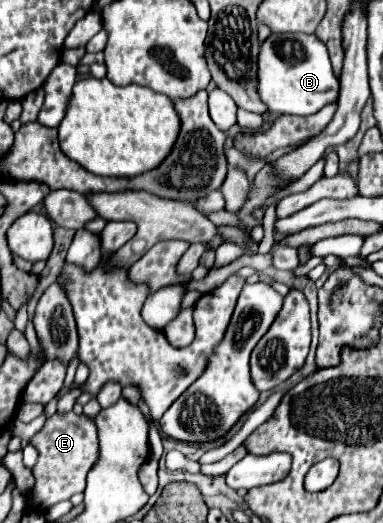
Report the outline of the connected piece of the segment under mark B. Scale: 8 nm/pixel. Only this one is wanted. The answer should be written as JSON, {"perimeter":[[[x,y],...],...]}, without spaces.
{"perimeter":[[[271,34],[259,50],[257,58],[257,92],[263,104],[267,104],[269,112],[275,114],[295,114],[309,116],[321,110],[325,104],[335,102],[339,96],[339,80],[333,74],[331,60],[323,42],[317,40],[315,34]]]}

